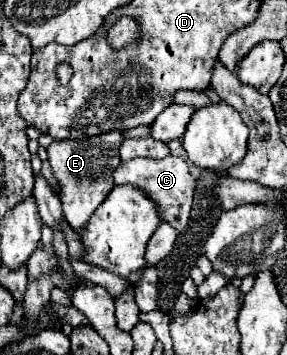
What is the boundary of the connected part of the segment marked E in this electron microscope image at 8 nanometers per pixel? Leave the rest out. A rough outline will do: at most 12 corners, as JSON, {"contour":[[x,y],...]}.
{"contour":[[124,136],[48,146],[74,230],[114,188]]}

